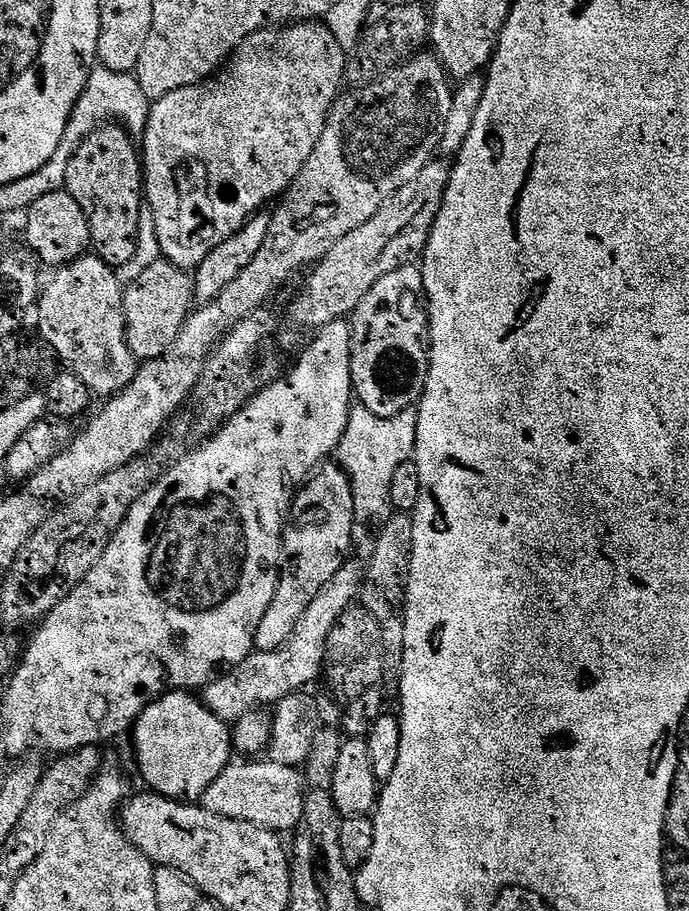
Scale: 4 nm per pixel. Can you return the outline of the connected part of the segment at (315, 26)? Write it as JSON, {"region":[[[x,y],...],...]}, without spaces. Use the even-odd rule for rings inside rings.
{"region":[[[297,22],[287,26],[262,28],[247,36],[236,47],[236,51],[232,53],[230,59],[223,65],[222,71],[215,78],[209,78],[202,84],[186,86],[182,90],[174,90],[170,94],[159,97],[151,105],[148,123],[142,132],[144,135],[142,159],[146,181],[146,200],[150,205],[151,215],[152,212],[156,215],[156,236],[160,239],[161,250],[164,251],[161,253],[167,259],[173,264],[179,264],[185,270],[195,269],[206,258],[206,254],[210,254],[222,242],[229,240],[245,222],[268,206],[264,204],[270,203],[271,205],[291,188],[300,171],[306,166],[310,154],[314,154],[316,143],[320,141],[320,135],[328,121],[328,111],[335,104],[336,97],[341,91],[340,83],[344,80],[344,56],[346,56],[346,50],[328,29],[327,23]]]}

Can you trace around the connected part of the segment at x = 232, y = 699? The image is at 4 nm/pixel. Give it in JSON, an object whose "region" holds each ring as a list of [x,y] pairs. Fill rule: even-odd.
{"region":[[[355,562],[344,564],[342,570],[338,570],[330,583],[308,603],[296,631],[281,648],[269,652],[253,651],[237,668],[223,673],[207,685],[211,707],[225,721],[235,722],[247,712],[271,709],[290,694],[307,689],[307,684],[314,683],[320,671],[325,671],[330,634],[342,614],[357,603],[363,579],[364,568],[361,565]]]}

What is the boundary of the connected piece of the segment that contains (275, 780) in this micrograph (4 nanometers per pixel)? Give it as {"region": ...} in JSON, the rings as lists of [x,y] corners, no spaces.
{"region":[[[264,758],[249,759],[252,760],[249,764],[229,763],[220,778],[205,790],[203,807],[219,816],[252,821],[273,830],[299,829],[304,822],[310,793],[305,773],[291,764],[278,764],[271,758],[260,759]]]}

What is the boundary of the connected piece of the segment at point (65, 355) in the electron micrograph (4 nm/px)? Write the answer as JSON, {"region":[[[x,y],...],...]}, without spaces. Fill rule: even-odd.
{"region":[[[89,254],[87,256],[82,256],[80,259],[75,260],[73,264],[65,264],[59,269],[60,272],[52,281],[47,281],[46,287],[41,291],[40,299],[38,301],[38,313],[40,312],[40,332],[39,335],[50,345],[53,351],[56,353],[57,357],[61,361],[69,360],[71,367],[75,369],[78,375],[91,386],[93,389],[98,390],[101,388],[102,391],[108,392],[107,394],[115,393],[117,390],[123,390],[132,383],[135,379],[136,373],[140,371],[141,361],[138,359],[135,352],[133,352],[131,345],[129,344],[129,331],[128,331],[128,315],[125,312],[125,297],[126,288],[122,283],[120,285],[120,280],[116,277],[117,269],[113,265],[109,264],[103,256],[99,254]]]}

